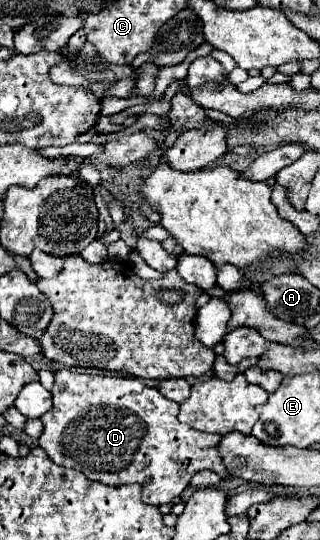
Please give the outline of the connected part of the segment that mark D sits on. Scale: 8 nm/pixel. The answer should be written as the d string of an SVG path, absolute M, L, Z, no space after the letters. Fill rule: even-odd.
M60 369L54 373L52 385L54 407L44 413L42 423L44 431L38 439L38 445L48 453L48 457L62 467L78 469L88 479L104 483L104 485L126 485L126 483L140 483L144 485L144 501L150 505L172 503L178 499L184 489L190 485L194 473L202 469L216 471L218 475L226 477L228 471L216 451L220 435L200 433L188 429L188 425L178 421L178 403L168 401L158 389L148 387L142 379L136 377L106 377L106 375L82 375L70 369Z

